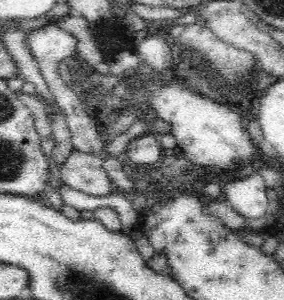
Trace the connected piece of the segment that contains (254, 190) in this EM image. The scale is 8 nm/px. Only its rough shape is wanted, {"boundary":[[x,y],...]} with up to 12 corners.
{"boundary":[[259,173],[228,183],[221,193],[240,215],[267,215]]}

